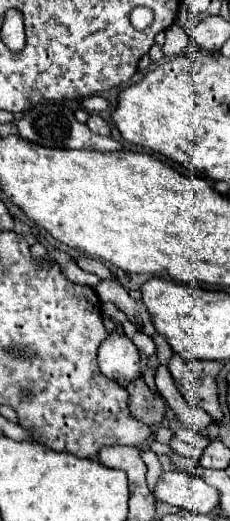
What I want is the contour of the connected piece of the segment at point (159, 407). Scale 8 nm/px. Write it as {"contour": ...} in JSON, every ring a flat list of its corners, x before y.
{"contour":[[136,378,134,382,130,382,126,390,130,394,128,410,132,418,148,426,156,426,164,420,166,410,168,410,164,398,158,396,156,392,150,392,150,388,146,386,146,382,142,382,142,378]]}

